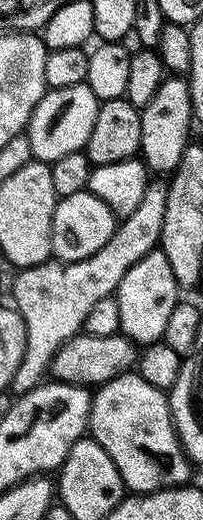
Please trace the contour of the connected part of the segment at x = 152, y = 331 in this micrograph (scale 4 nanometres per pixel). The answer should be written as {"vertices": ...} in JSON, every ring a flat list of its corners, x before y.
{"vertices":[[163,251,150,253,136,267,131,268,118,286,116,298,121,311,120,333,136,345,146,348,162,341,166,325,179,301,181,301,179,281,170,267,169,258]]}

